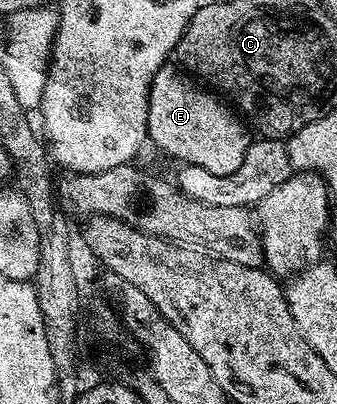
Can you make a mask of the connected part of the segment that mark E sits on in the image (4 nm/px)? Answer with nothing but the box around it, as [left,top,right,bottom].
[148,64,252,176]

